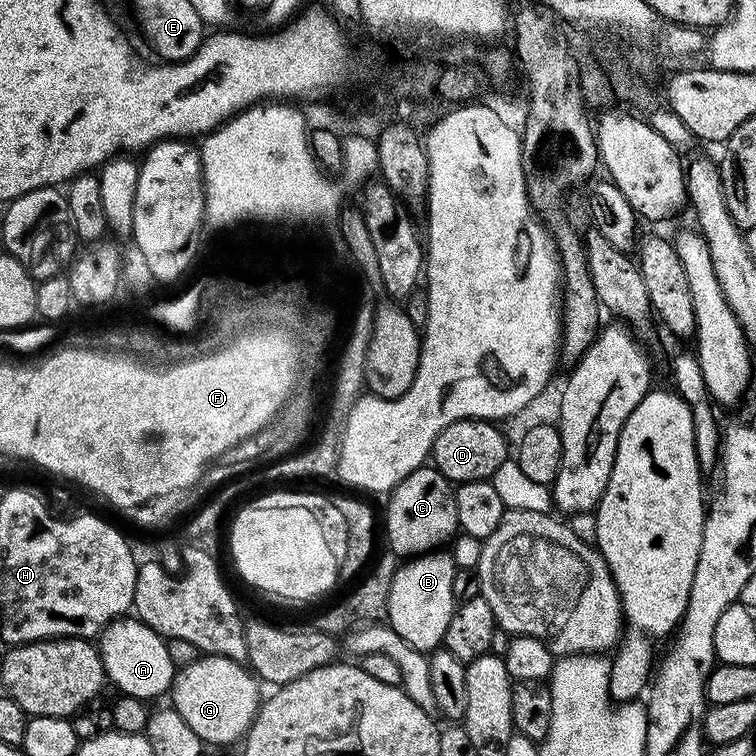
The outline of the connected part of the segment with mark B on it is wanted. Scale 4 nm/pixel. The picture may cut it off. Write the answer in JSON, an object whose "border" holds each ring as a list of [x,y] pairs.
{"border":[[[430,552],[413,557],[397,567],[387,602],[387,623],[400,638],[423,652],[435,651],[444,640],[455,612],[452,594],[457,567],[449,553]]]}

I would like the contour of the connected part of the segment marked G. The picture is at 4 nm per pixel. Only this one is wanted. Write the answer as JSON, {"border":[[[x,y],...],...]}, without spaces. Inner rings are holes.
{"border":[[[204,654],[198,662],[177,671],[170,689],[170,704],[186,718],[186,726],[190,726],[205,745],[232,744],[235,740],[236,743],[243,741],[260,711],[259,687],[257,677],[241,661]]]}

